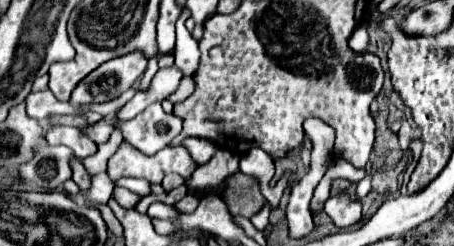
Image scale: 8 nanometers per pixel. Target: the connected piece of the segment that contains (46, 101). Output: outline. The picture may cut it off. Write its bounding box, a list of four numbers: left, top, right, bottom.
[27,90,103,123]

